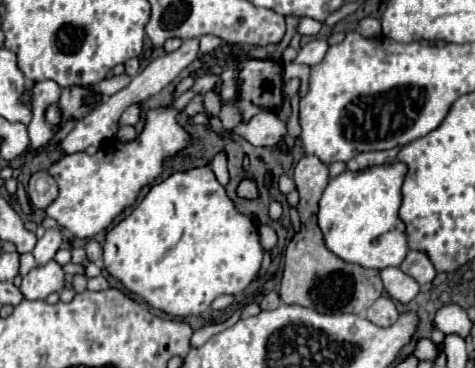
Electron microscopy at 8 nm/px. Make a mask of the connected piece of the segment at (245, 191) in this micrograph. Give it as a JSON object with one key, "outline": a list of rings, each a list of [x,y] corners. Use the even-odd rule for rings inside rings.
{"outline":[[[249,176],[241,178],[241,182],[239,182],[239,186],[237,186],[237,194],[239,194],[241,198],[247,198],[247,200],[255,200],[255,198],[259,198],[257,182],[255,182],[253,178],[249,178]]]}

